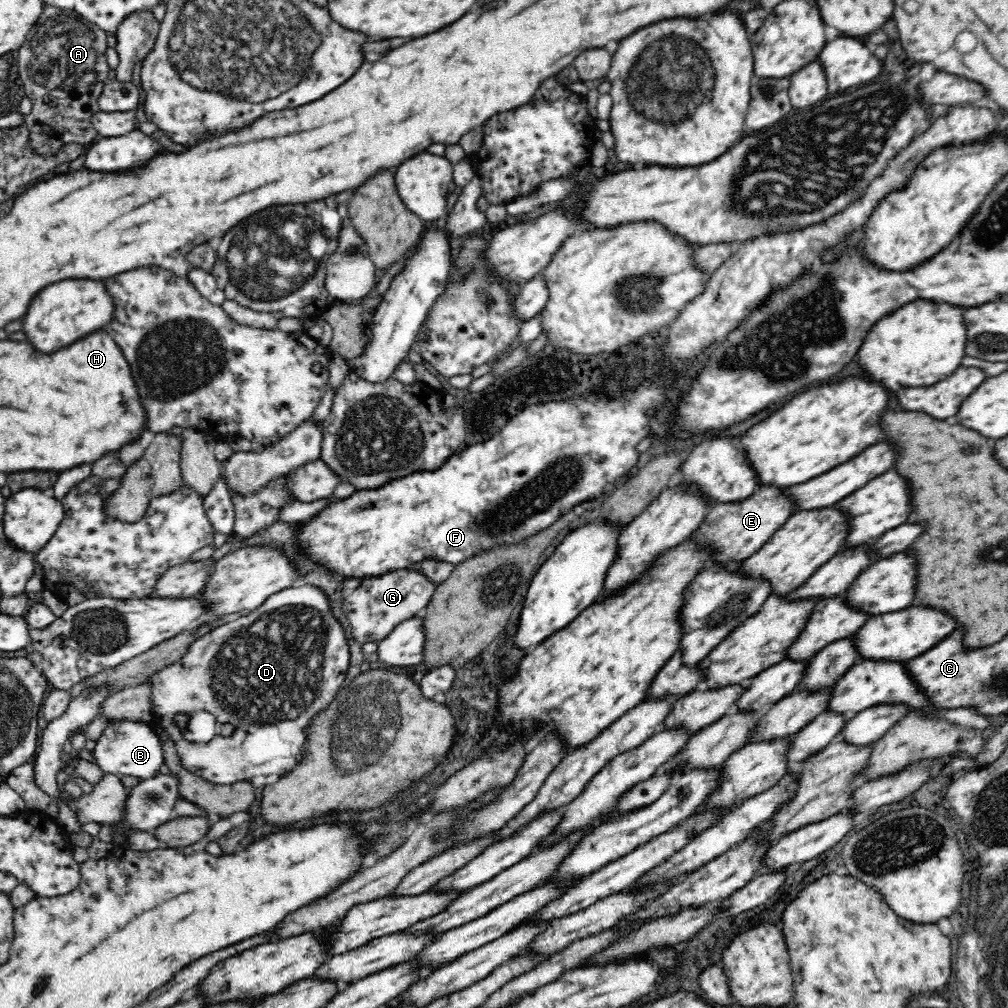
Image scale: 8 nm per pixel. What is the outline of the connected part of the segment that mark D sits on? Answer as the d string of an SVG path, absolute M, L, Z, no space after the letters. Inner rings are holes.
M313 584L285 588L269 596L248 616L208 631L190 645L189 651L178 662L150 677L155 723L170 734L184 768L211 783L234 784L240 780L250 780L258 774L282 776L294 770L304 758L304 728L310 724L312 716L322 712L335 700L346 684L350 661L349 641L344 627L334 616L327 594ZM198 711L210 712L218 724L232 724L233 732L226 737L217 733L206 743L184 742L177 716L186 713L190 717Z

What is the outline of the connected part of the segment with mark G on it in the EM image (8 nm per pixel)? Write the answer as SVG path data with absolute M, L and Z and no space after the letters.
M396 569L394 572L377 577L363 577L363 581L348 598L342 601L343 613L348 617L352 636L360 644L364 642L379 643L401 622L426 608L438 584L414 569Z

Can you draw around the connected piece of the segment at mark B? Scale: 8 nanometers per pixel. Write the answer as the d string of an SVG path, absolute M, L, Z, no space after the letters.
M120 718L109 722L95 746L90 750L93 762L104 774L120 776L136 776L142 781L159 774L160 766L165 765L162 742L153 729L153 723L148 721L128 720Z

